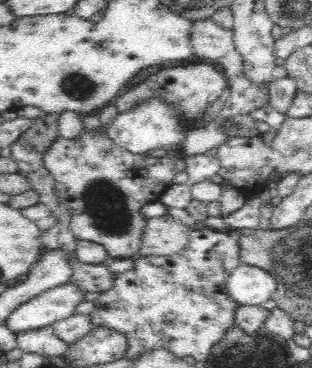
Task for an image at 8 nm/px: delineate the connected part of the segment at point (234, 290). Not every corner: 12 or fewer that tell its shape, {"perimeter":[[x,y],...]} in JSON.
{"perimeter":[[241,262],[225,281],[239,306],[272,299],[275,278]]}

